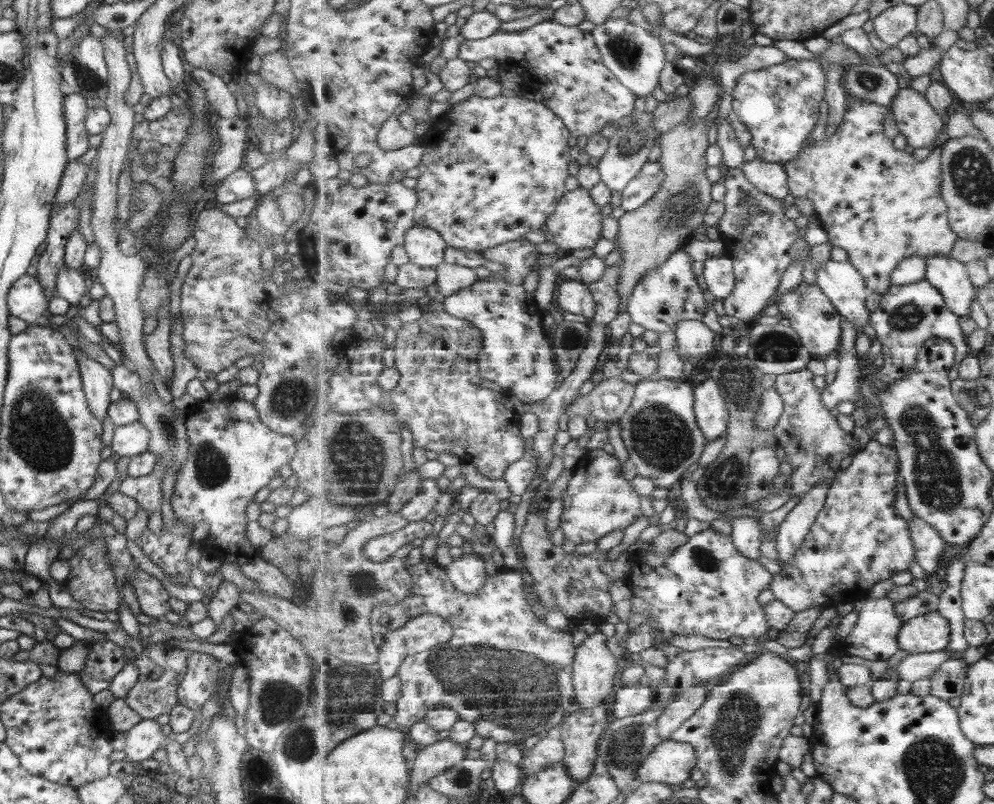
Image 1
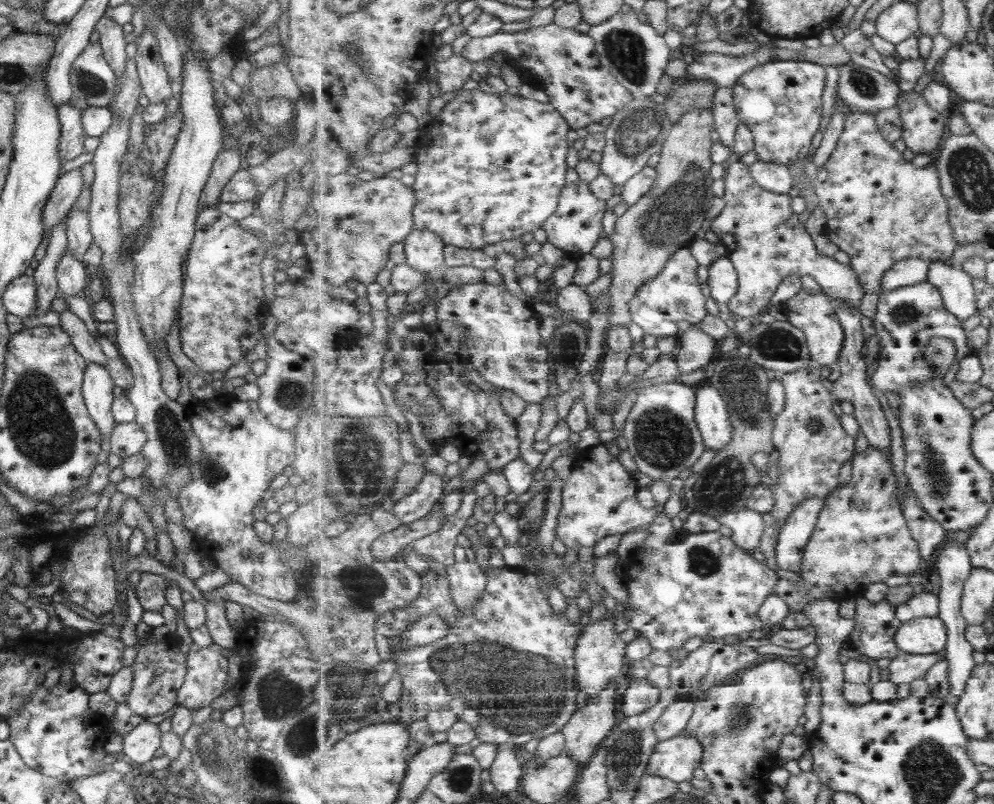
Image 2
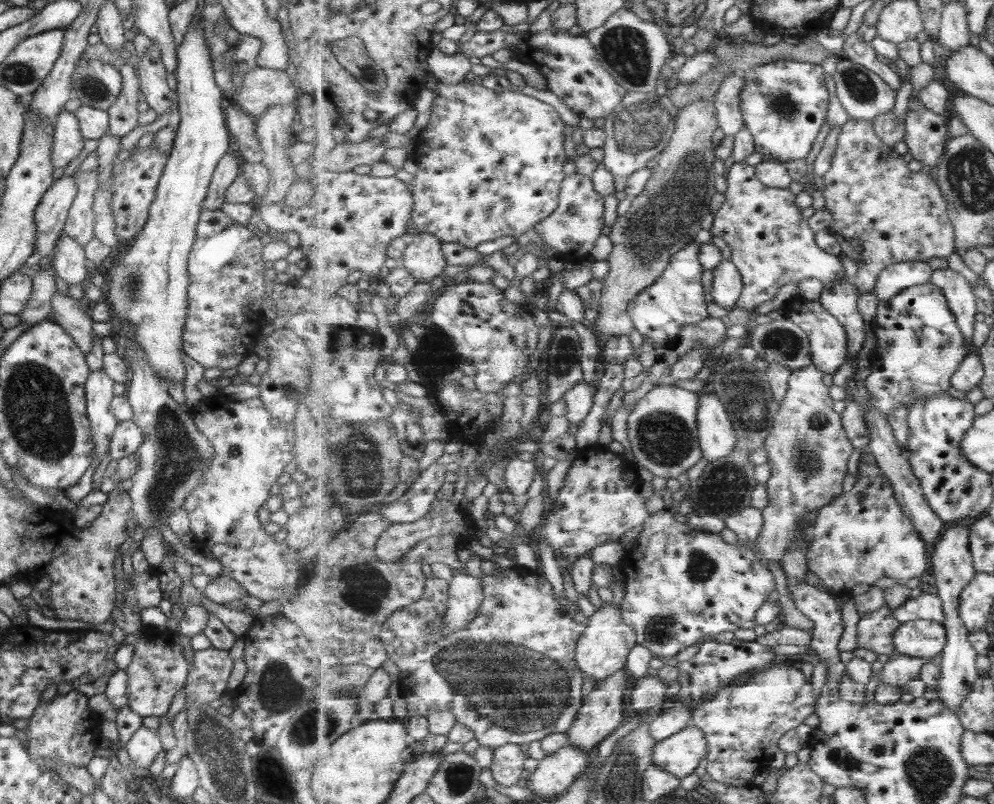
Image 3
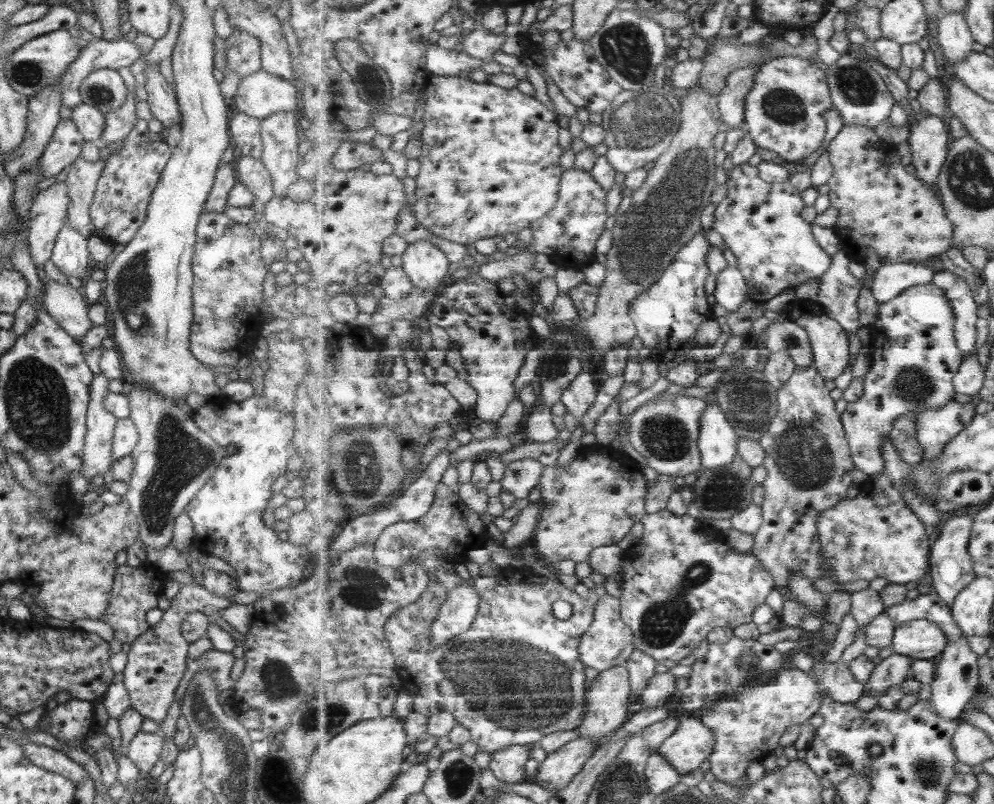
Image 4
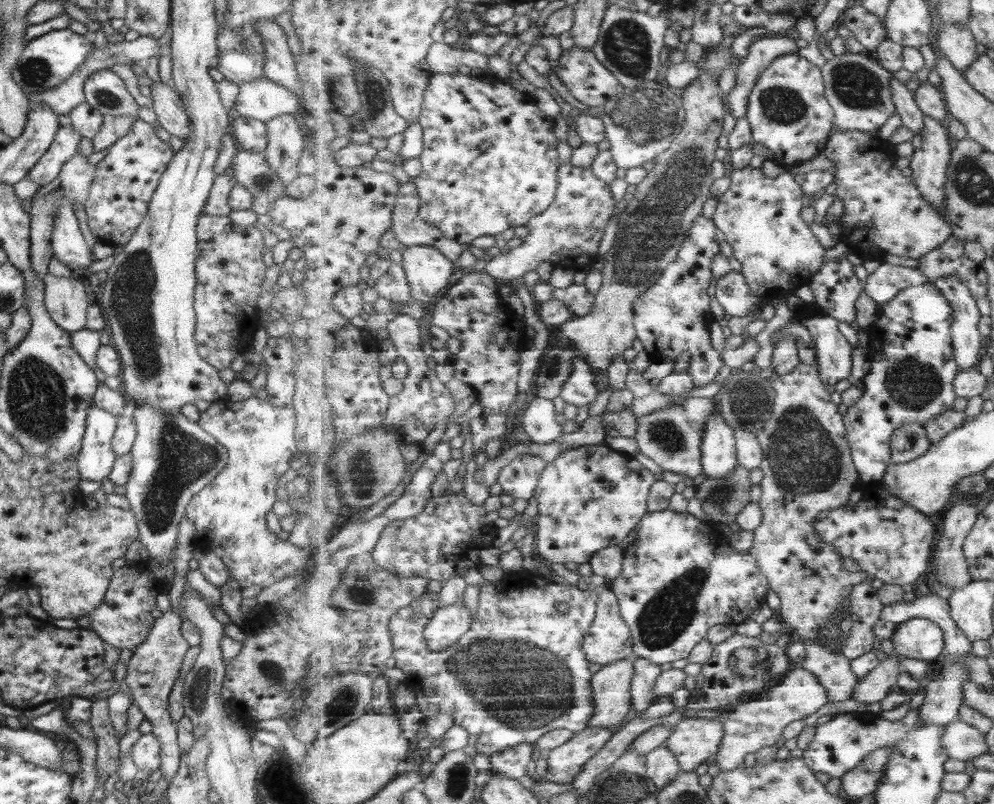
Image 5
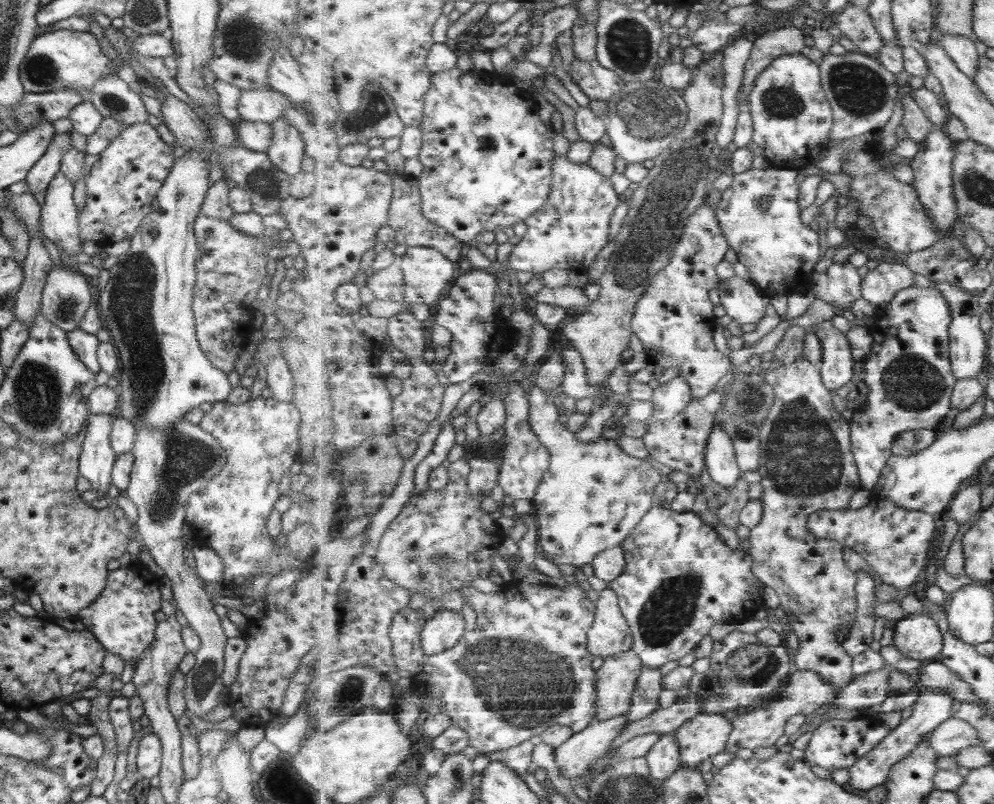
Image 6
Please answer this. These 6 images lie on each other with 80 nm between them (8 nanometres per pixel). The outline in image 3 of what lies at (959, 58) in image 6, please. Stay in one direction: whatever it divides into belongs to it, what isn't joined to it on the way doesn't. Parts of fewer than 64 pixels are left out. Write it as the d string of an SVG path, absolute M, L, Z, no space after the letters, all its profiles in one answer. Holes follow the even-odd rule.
M962 2L946 4L942 14L942 25L938 40L951 55L969 45L972 30L967 18L967 11Z

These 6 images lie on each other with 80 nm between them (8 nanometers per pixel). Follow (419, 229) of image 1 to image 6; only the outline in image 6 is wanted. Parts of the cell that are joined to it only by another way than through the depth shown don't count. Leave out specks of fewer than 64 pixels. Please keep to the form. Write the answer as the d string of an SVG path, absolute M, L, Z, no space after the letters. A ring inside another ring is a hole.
M426 246L408 247L400 258L409 304L435 304L442 300L445 288L453 285L453 274L459 274L457 264L442 251Z

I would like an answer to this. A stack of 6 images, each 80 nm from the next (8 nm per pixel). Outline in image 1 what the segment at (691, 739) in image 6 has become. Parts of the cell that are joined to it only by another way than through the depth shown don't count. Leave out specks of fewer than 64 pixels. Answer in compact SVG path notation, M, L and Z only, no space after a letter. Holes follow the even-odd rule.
M664 740L639 768L639 782L681 784L692 778L691 770L698 765L698 754L688 742Z

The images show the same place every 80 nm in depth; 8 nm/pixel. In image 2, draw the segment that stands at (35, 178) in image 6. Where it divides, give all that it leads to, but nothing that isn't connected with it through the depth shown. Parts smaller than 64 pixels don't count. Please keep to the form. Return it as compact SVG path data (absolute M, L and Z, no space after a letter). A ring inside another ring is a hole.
M69 99L56 108L60 124L58 155L60 160L73 160L83 153L84 133L80 118L81 110L75 108Z

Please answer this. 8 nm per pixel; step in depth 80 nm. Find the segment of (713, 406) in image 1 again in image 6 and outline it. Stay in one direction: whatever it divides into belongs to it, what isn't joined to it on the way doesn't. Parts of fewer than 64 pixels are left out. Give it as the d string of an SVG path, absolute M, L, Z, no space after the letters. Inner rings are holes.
M719 421L715 425L710 444L706 449L705 479L733 488L741 480L743 472L739 467L731 438L723 432L718 423Z

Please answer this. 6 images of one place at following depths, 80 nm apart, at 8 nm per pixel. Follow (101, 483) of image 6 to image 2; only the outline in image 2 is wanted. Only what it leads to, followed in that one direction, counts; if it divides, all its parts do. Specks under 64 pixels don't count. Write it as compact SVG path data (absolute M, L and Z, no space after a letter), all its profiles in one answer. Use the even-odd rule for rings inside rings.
M86 362L82 376L82 398L89 418L99 430L101 440L110 438L115 423L110 412L114 397L112 378L108 370L101 365Z

